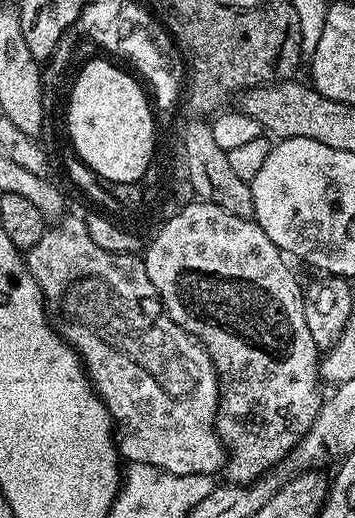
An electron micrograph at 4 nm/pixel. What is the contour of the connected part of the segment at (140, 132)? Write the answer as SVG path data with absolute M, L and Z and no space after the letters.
M104 59L90 61L77 74L76 80L71 81L70 88L76 92L76 100L70 134L76 136L76 154L101 181L130 182L147 165L150 134L154 131L148 125L148 115L154 109L146 99L141 81L133 73L123 72L119 63Z

